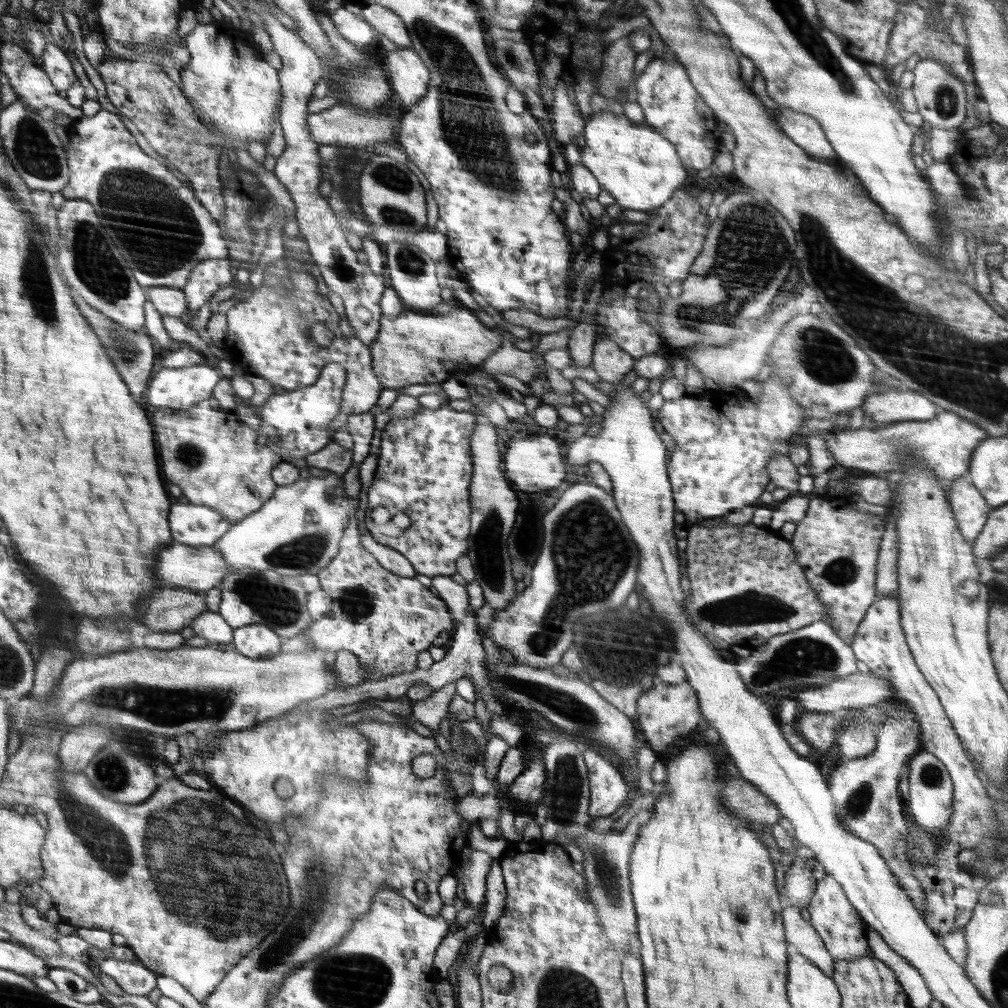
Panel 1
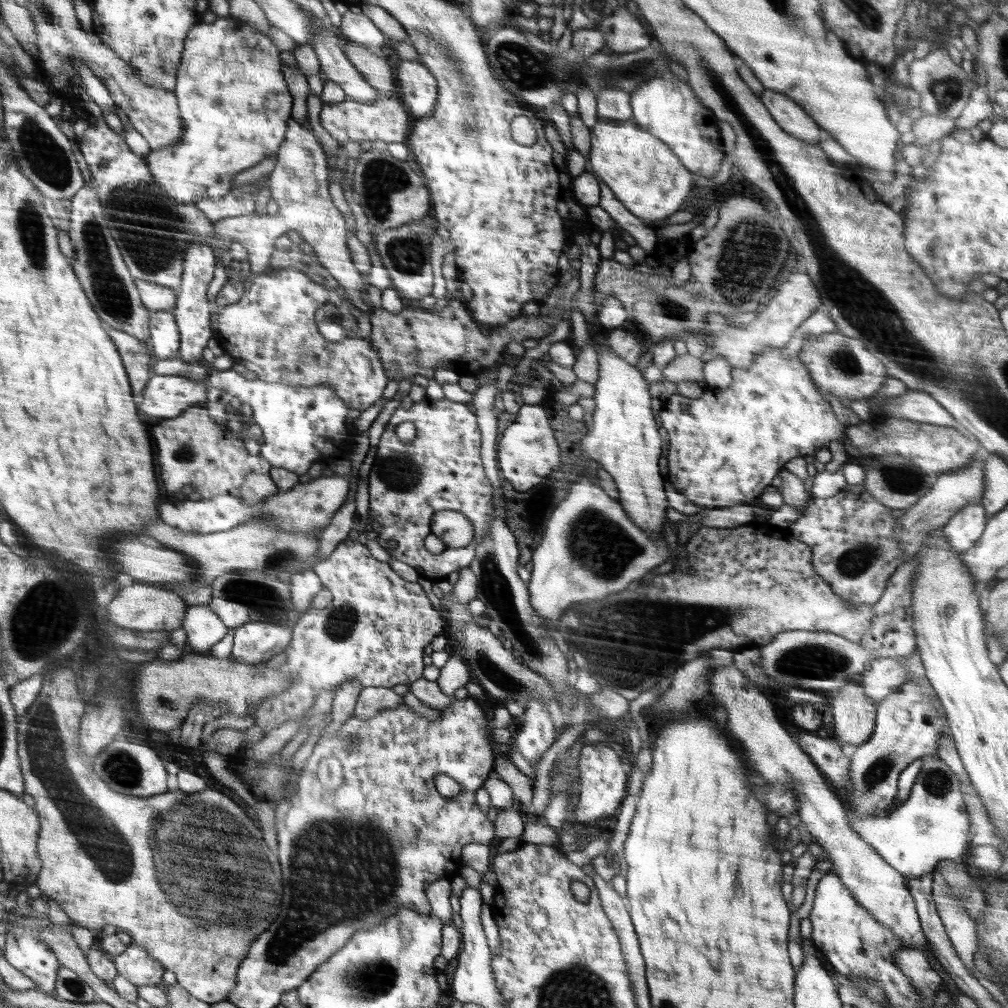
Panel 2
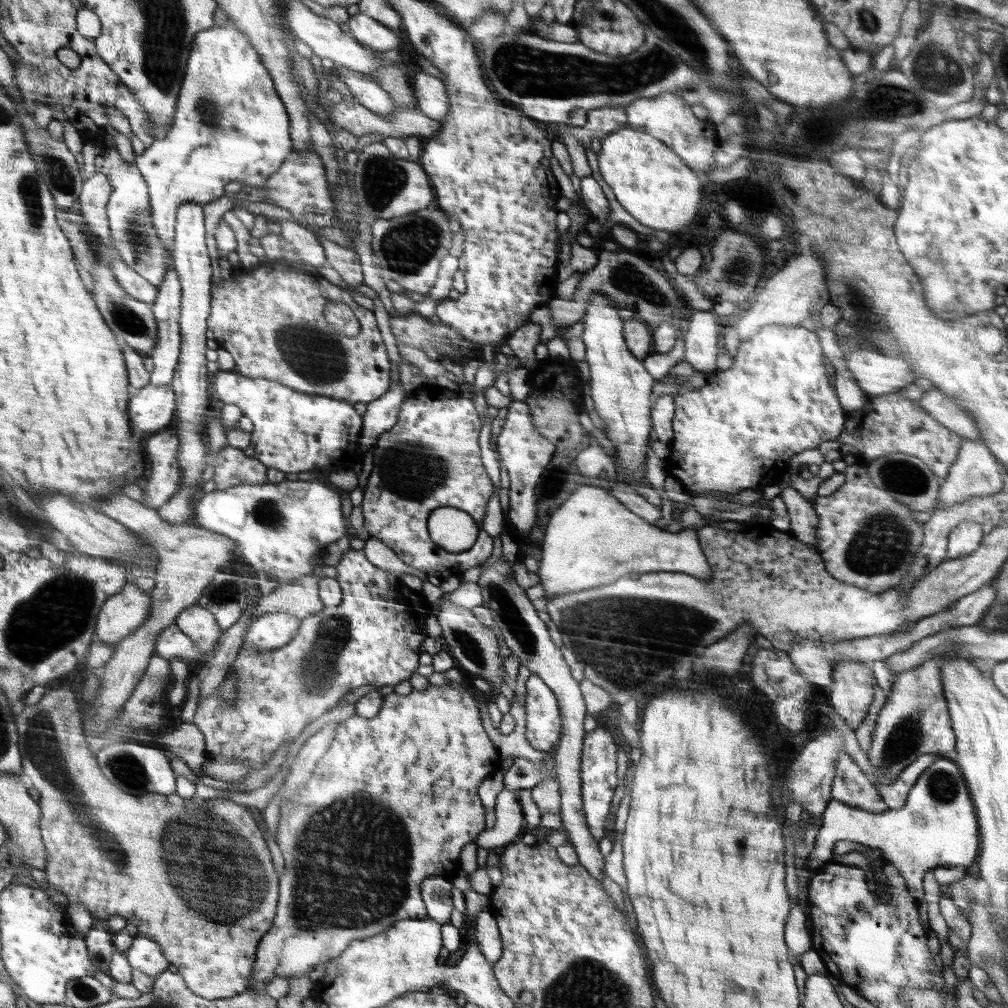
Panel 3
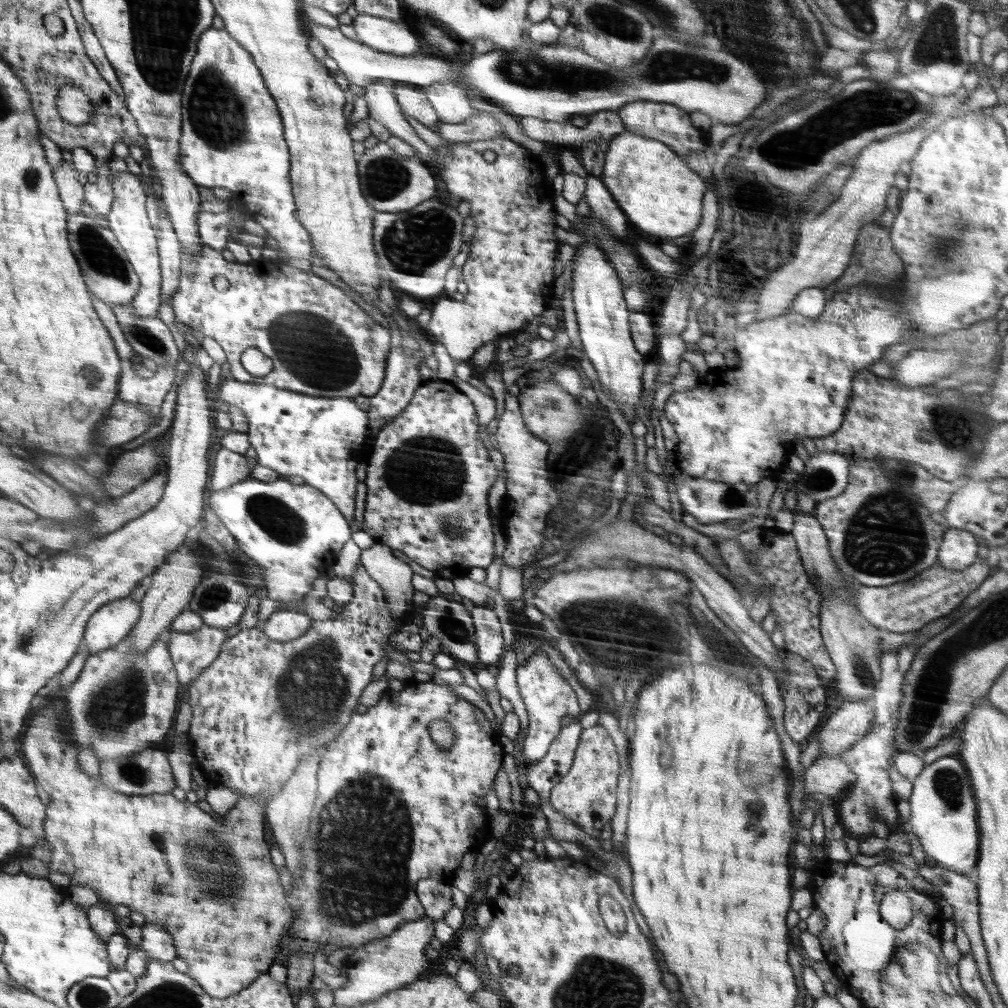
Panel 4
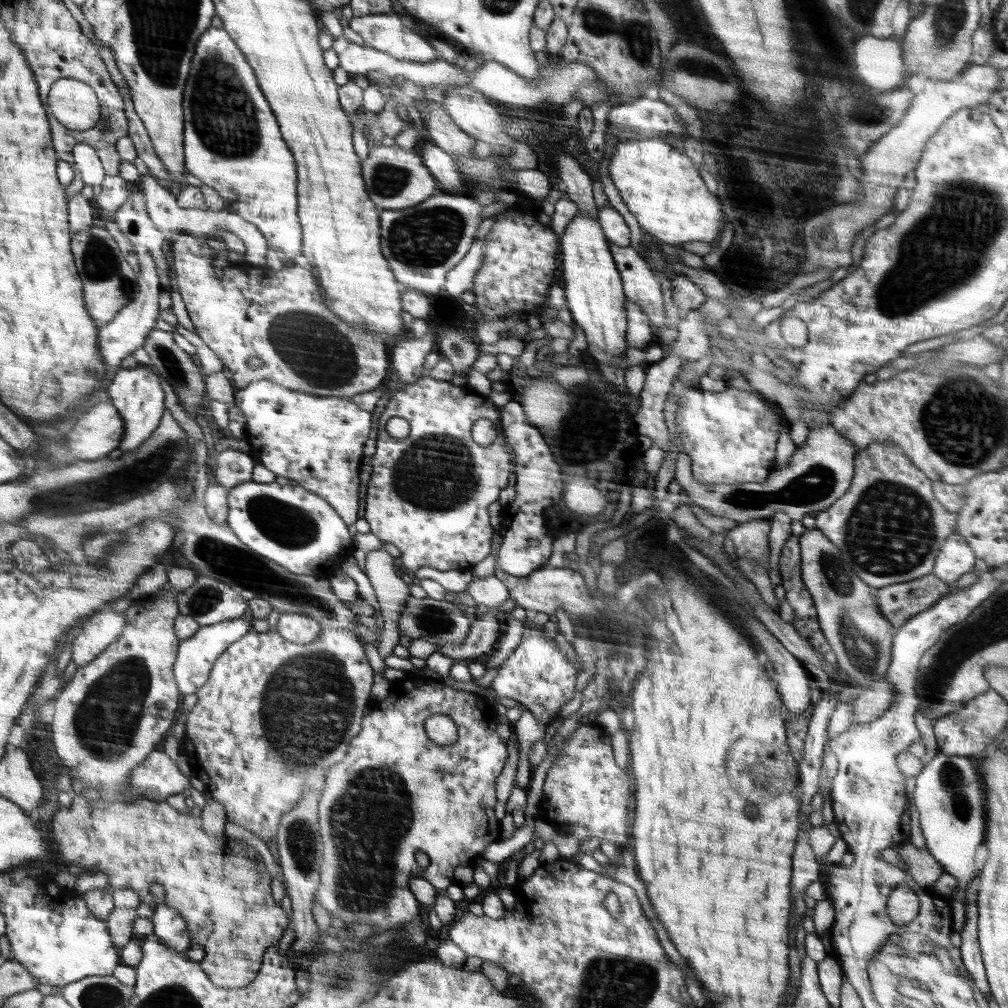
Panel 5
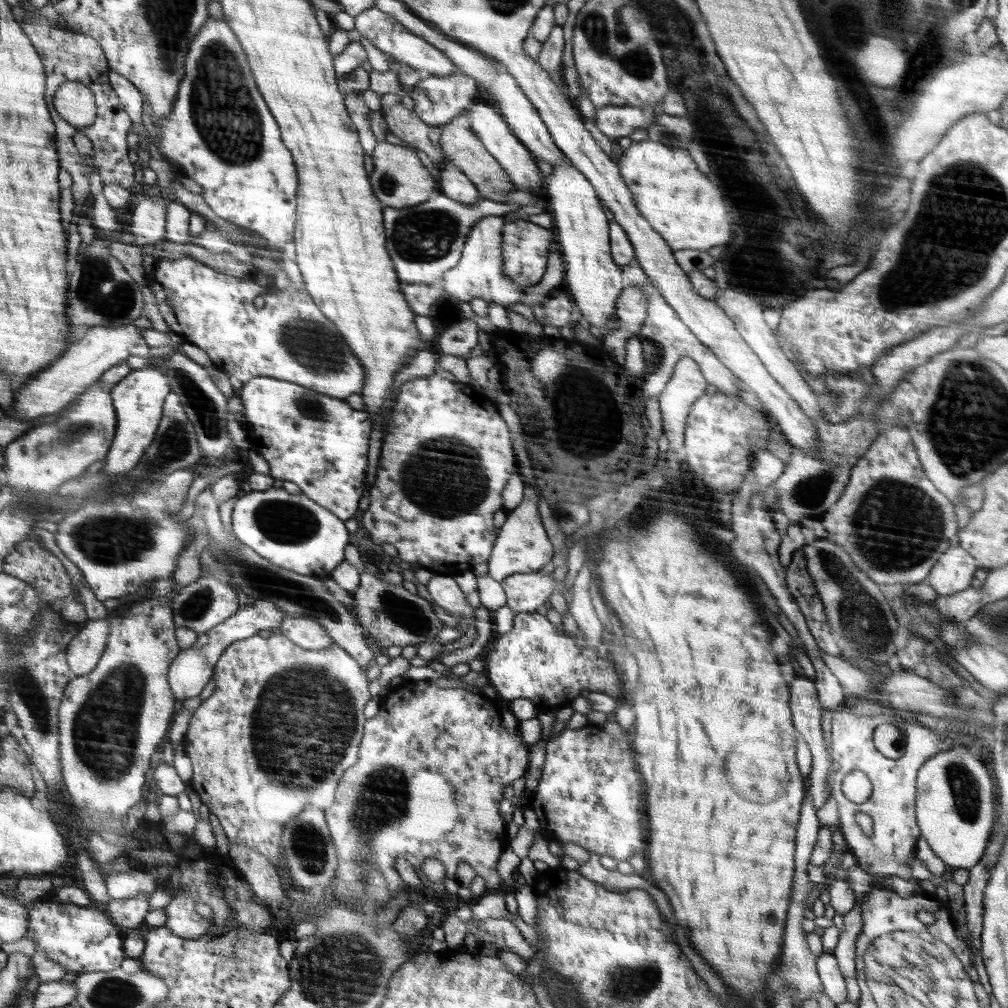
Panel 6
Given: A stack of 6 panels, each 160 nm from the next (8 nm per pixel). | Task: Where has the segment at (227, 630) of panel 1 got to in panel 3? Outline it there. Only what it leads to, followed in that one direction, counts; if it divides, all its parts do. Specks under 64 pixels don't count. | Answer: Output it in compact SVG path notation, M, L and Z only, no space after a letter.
M197 604L186 608L178 616L175 625L194 641L194 645L203 655L210 654L223 633L216 618Z

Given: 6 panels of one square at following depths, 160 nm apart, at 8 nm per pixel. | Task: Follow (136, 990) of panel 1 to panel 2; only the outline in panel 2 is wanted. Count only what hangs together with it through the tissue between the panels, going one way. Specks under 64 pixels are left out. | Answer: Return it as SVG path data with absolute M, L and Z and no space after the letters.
M130 943L122 954L113 957L117 974L138 986L159 985L165 968L139 944Z

